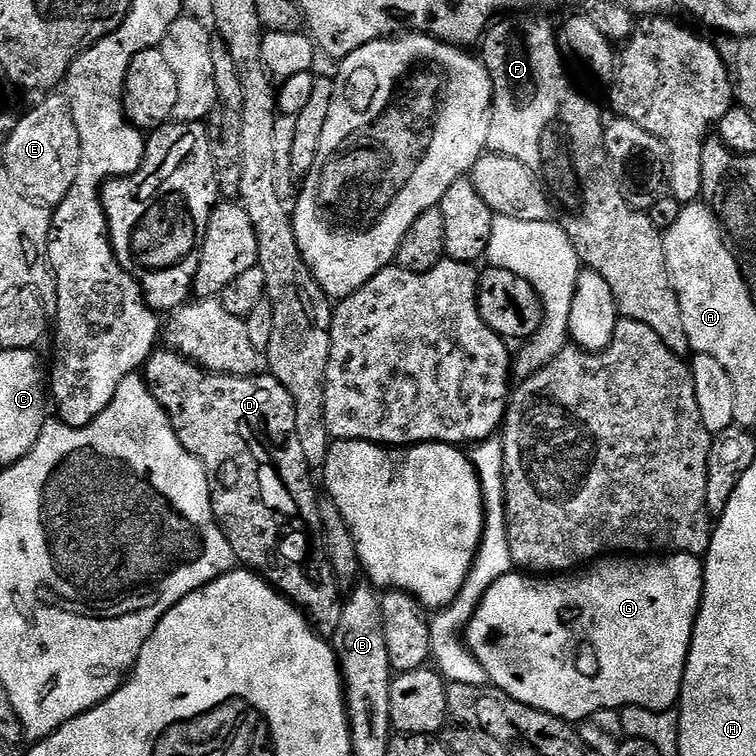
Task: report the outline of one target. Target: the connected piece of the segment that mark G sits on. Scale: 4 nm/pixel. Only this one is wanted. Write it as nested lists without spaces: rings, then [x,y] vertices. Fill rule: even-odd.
[[[673,552],[671,554],[612,554],[601,558],[591,566],[575,574],[556,574],[551,578],[533,578],[528,574],[509,574],[498,578],[494,586],[484,595],[476,616],[466,629],[466,643],[472,653],[482,662],[491,687],[500,688],[526,706],[538,709],[562,720],[577,722],[595,717],[604,709],[623,710],[640,707],[647,711],[664,712],[671,709],[680,699],[680,687],[684,681],[684,671],[688,661],[688,651],[692,645],[692,627],[700,613],[700,602],[704,599],[704,561],[699,556]]]

